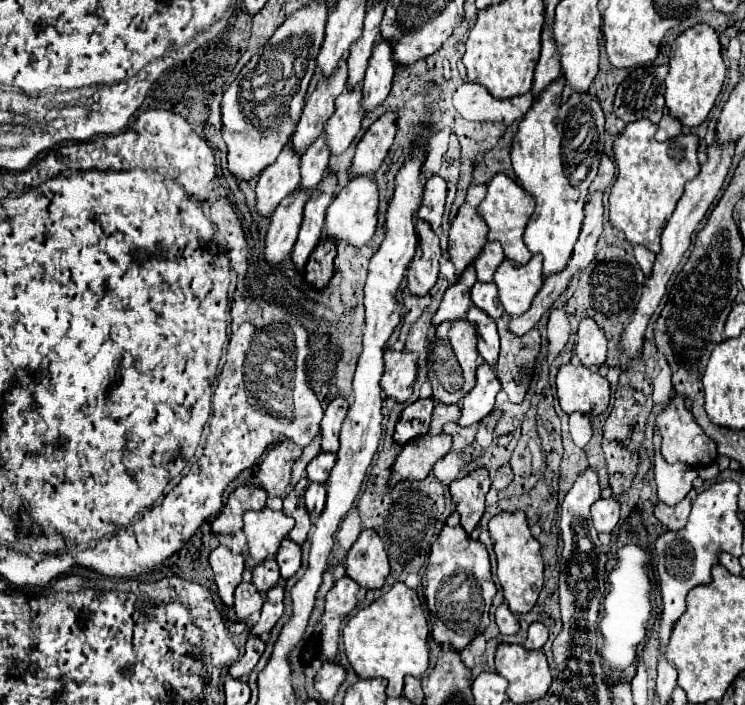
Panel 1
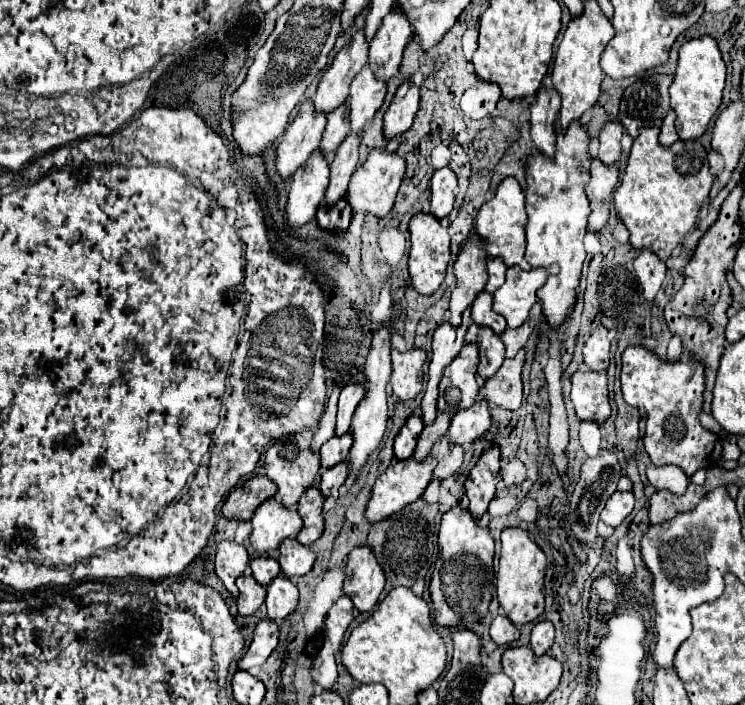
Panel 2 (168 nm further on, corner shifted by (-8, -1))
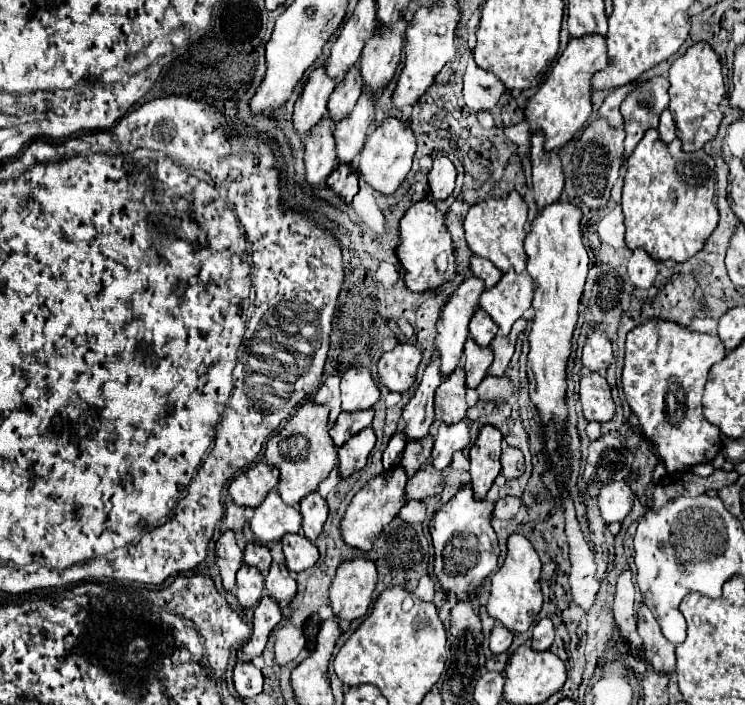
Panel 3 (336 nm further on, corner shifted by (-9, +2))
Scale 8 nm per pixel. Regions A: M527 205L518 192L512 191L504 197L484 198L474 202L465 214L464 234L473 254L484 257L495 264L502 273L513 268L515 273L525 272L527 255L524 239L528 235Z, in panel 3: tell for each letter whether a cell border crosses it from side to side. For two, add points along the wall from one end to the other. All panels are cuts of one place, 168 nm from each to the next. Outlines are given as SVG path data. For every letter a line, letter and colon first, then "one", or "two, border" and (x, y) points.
A: one

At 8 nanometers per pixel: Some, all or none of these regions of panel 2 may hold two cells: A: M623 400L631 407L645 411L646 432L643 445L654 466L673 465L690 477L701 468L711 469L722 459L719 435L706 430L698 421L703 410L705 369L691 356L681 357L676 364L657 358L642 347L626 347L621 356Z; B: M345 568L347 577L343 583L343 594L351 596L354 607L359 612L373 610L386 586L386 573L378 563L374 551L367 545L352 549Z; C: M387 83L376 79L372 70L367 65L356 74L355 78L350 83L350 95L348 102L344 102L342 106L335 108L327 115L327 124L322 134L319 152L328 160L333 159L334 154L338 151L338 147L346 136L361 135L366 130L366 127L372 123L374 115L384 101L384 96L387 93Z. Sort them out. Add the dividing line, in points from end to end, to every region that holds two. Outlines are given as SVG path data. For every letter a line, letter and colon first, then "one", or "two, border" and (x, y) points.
A: one
B: one
C: two, border (348, 102), (347, 118), (349, 134)

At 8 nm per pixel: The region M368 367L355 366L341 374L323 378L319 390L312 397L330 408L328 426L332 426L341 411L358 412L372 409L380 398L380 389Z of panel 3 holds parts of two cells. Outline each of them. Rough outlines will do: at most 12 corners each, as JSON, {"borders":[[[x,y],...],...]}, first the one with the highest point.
{"borders":[[[368,367],[341,373],[344,412],[372,409],[380,389]],[[341,374],[323,378],[312,397],[330,408],[328,426],[342,411]]]}

